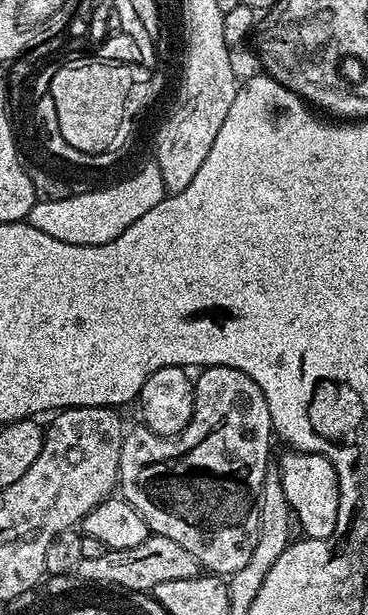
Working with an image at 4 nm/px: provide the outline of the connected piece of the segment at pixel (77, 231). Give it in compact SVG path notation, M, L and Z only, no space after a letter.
M147 163L144 169L137 170L132 177L127 177L108 189L91 189L88 193L75 193L72 197L56 195L48 202L36 200L25 220L28 225L45 231L45 235L53 235L53 239L78 245L100 245L117 239L117 235L121 235L125 227L137 223L145 211L157 207L166 193L161 171L154 163Z

